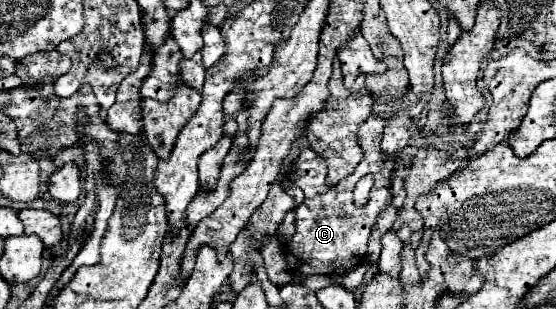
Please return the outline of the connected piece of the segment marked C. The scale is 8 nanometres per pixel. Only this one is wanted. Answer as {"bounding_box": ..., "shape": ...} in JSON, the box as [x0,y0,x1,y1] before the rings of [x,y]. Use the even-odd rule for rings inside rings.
{"bounding_box":[284,113,394,279],"shape":[[[370,113],[370,117],[364,121],[364,125],[360,125],[358,141],[360,141],[360,149],[364,151],[364,159],[358,163],[358,167],[354,169],[354,173],[348,179],[340,181],[334,187],[326,185],[325,159],[311,148],[302,147],[298,153],[298,159],[290,163],[292,171],[290,171],[288,179],[304,191],[304,201],[302,201],[302,205],[296,207],[296,233],[284,245],[284,257],[286,257],[290,273],[296,273],[296,275],[324,273],[324,275],[340,279],[350,269],[354,269],[356,265],[360,265],[364,261],[366,245],[368,245],[370,233],[374,229],[374,223],[392,197],[388,187],[390,187],[390,175],[394,171],[394,157],[384,159],[384,151],[380,147],[384,123],[386,121],[382,117],[378,117],[376,113]],[[364,175],[374,177],[374,187],[370,191],[370,199],[366,201],[366,205],[356,207],[352,193],[354,193],[356,183]]]}

